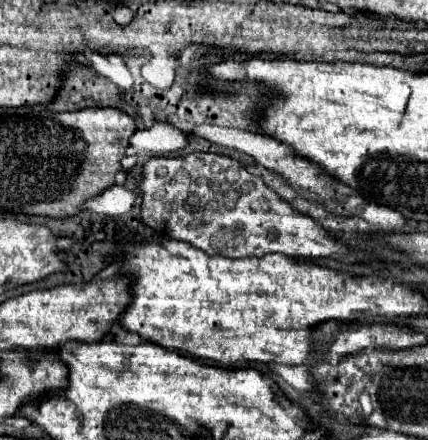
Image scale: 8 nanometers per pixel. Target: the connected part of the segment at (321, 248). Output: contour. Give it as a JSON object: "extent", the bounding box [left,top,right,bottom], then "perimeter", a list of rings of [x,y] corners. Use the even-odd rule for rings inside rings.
{"extent":[138,151,348,257],"perimeter":[[[192,151],[182,157],[152,157],[146,161],[142,175],[138,177],[138,191],[142,195],[142,221],[156,233],[170,235],[178,241],[186,241],[206,255],[222,257],[262,257],[266,253],[300,255],[300,257],[330,257],[334,253],[348,253],[342,243],[338,243],[326,229],[322,229],[312,217],[294,211],[286,201],[282,201],[274,191],[270,191],[264,181],[250,175],[236,159],[216,153]]]}

